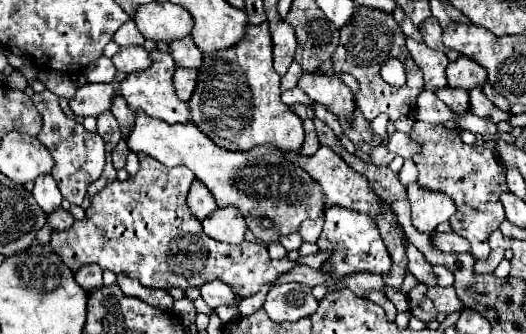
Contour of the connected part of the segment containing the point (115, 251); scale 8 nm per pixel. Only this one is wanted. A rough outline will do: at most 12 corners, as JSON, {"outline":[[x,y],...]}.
{"outline":[[138,154],[50,248],[154,290],[252,296],[296,262],[208,238],[192,170]]}

